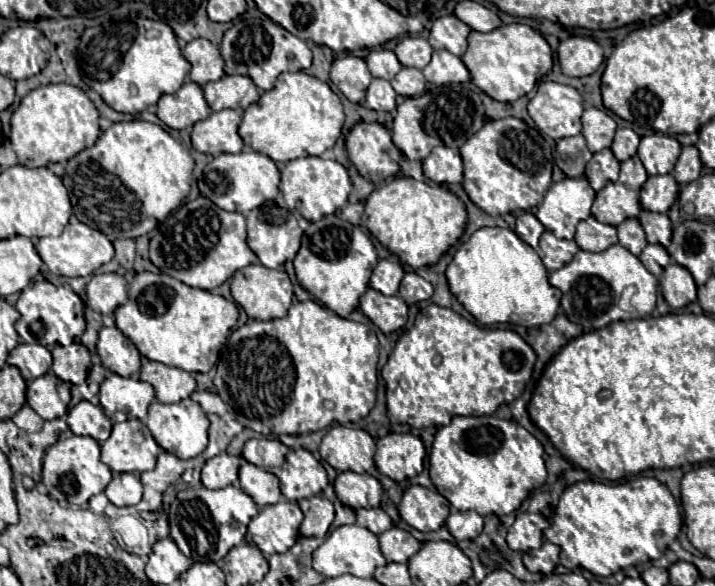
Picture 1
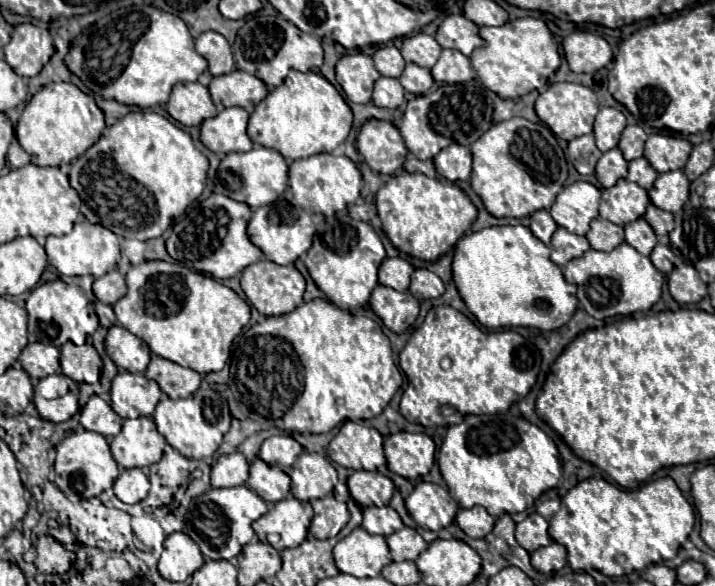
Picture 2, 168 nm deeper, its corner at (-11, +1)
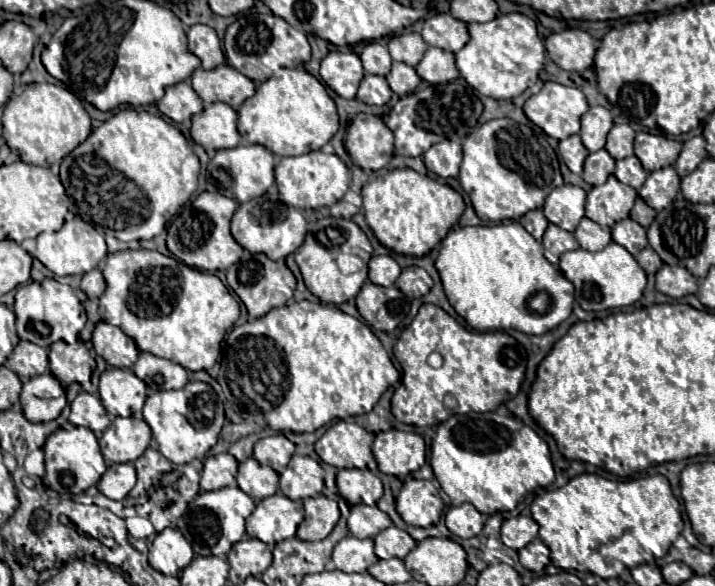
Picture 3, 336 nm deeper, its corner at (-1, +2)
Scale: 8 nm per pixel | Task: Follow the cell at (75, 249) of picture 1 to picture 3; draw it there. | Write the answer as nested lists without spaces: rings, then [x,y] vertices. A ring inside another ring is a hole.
[[[74,216],[70,218],[58,232],[52,234],[40,234],[36,238],[38,248],[34,252],[34,256],[48,268],[52,270],[56,276],[68,276],[68,274],[86,274],[90,270],[94,270],[104,258],[106,258],[106,242],[104,236],[98,234],[94,230],[92,224],[84,222],[82,218]]]

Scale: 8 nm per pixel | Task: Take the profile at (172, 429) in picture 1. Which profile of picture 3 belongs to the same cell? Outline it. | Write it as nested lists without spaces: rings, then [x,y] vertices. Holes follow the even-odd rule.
[[[188,382],[180,392],[176,390],[172,398],[168,398],[164,390],[152,393],[144,404],[144,420],[152,428],[158,450],[174,464],[188,464],[196,458],[206,458],[208,450],[216,444],[224,422],[224,408],[218,394],[204,382]]]

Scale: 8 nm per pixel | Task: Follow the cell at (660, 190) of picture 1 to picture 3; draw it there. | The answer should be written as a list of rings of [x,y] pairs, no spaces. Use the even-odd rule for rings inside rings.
[[[668,166],[662,170],[650,172],[644,186],[638,190],[638,194],[650,208],[660,212],[666,206],[670,206],[670,202],[674,202],[678,190],[680,190],[680,178],[676,170]]]

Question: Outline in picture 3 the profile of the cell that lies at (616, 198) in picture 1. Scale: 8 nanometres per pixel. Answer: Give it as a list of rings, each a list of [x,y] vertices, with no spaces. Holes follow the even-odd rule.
[[[610,176],[602,186],[594,186],[586,198],[586,216],[600,226],[612,228],[616,222],[630,216],[630,210],[638,198],[632,186],[618,182]]]

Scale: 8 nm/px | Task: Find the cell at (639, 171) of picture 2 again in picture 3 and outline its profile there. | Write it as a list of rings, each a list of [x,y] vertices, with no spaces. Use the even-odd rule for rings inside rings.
[[[630,156],[630,158],[624,158],[624,160],[618,160],[616,162],[616,172],[614,176],[622,182],[622,184],[628,184],[632,188],[640,188],[648,176],[648,172],[642,168],[640,160],[636,156]]]

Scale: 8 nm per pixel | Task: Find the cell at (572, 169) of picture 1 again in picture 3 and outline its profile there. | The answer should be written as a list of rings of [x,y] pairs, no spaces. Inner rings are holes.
[[[574,134],[574,136],[570,136],[570,138],[566,138],[566,140],[560,142],[560,156],[562,156],[564,164],[566,164],[574,174],[582,174],[582,164],[584,164],[584,160],[586,160],[586,156],[588,156],[588,150],[586,150],[586,146],[582,144],[580,136]]]

